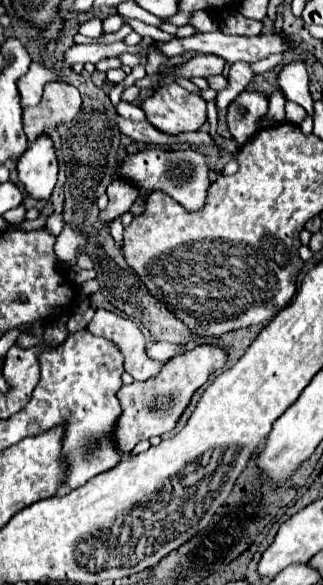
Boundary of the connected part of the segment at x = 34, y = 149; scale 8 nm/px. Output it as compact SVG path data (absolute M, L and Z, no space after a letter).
M40 135L36 141L32 141L28 151L20 157L16 169L22 189L32 199L50 199L58 175L58 163L52 141L46 135Z

